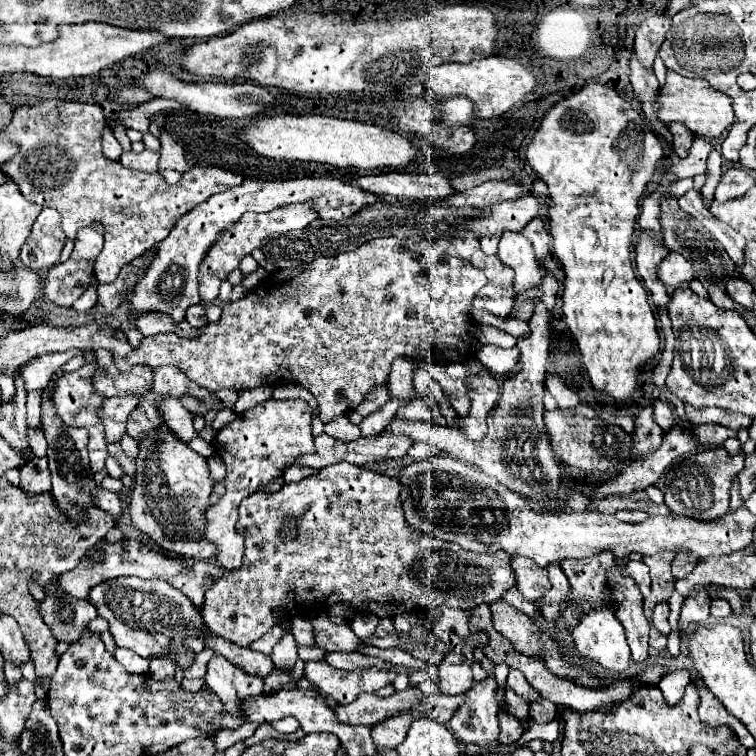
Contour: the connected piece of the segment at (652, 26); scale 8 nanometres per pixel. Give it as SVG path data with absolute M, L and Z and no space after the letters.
M665 11L653 13L651 17L647 17L643 23L635 27L635 53L645 67L649 69L653 67L653 59L669 27L671 27L671 17Z

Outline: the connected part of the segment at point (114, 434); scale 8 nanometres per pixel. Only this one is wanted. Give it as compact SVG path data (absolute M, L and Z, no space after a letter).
M133 395L111 397L103 401L103 405L99 407L99 419L103 421L107 443L117 443L121 439L121 433L125 433L125 421L137 407L137 403L139 399Z

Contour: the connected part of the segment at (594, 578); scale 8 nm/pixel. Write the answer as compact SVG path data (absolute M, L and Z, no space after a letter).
M609 551L583 559L565 559L561 563L571 583L571 593L565 609L557 617L559 629L577 627L589 609L611 607L605 601L605 571L615 563L616 558Z

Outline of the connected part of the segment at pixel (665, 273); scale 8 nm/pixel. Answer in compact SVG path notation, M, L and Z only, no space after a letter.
M669 253L659 265L657 265L657 275L665 283L667 289L677 289L689 283L695 273L693 273L693 263L685 259L679 253Z

